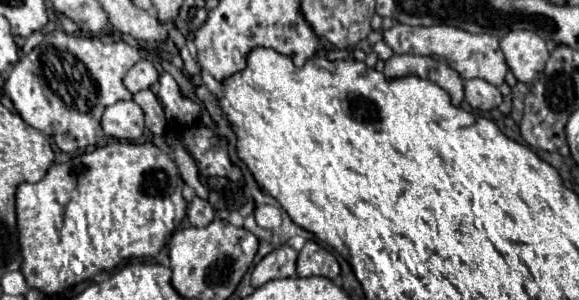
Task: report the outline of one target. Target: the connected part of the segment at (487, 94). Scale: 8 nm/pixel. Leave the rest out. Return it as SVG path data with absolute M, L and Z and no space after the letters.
M473 78L465 82L465 100L469 102L471 108L477 110L493 110L501 104L503 96L499 92L497 86L481 80L481 78Z

